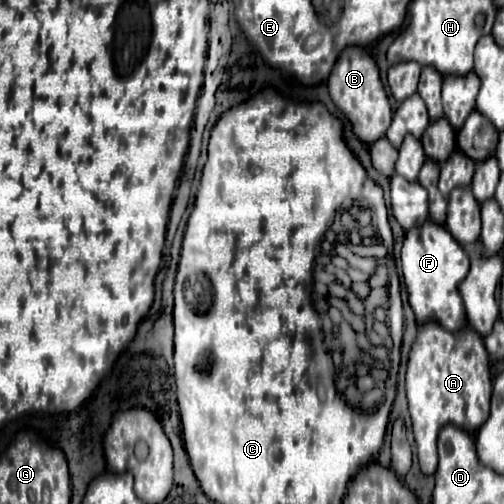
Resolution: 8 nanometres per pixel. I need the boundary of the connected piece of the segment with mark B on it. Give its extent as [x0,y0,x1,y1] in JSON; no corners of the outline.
[328,48,392,146]

